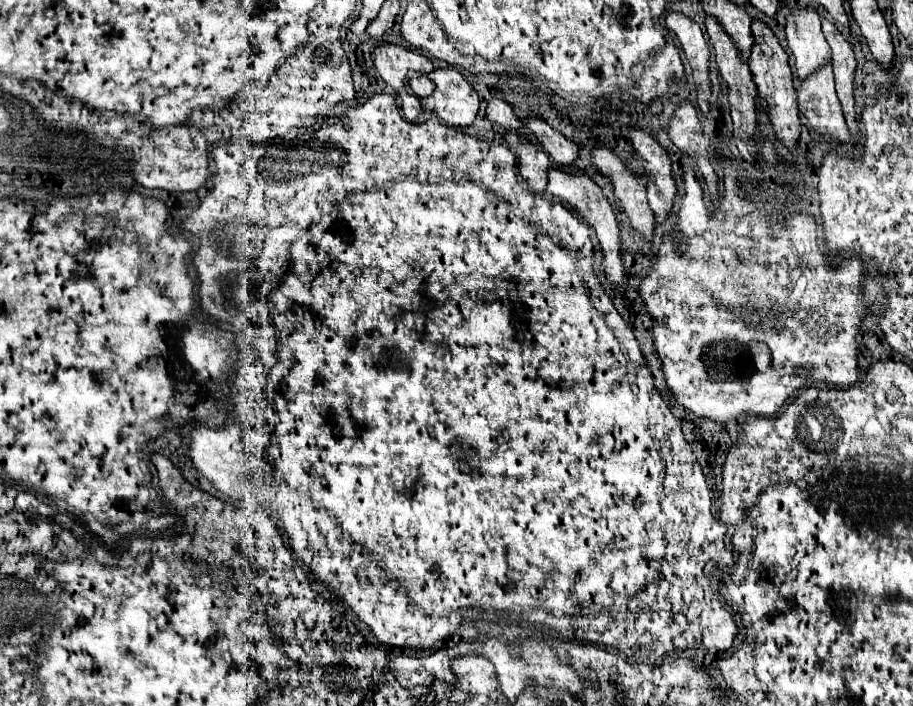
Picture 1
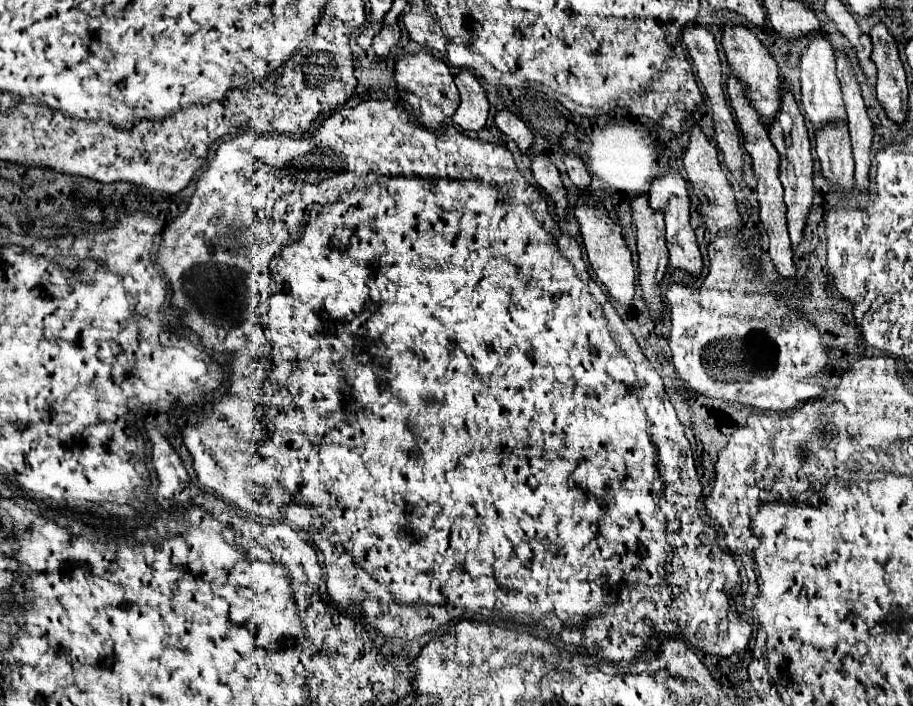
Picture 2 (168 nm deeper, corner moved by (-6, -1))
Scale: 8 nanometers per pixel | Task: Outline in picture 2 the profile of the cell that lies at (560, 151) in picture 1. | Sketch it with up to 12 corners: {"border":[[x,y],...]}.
{"border":[[568,153],[564,165],[584,195],[590,195],[590,173],[580,157]]}

